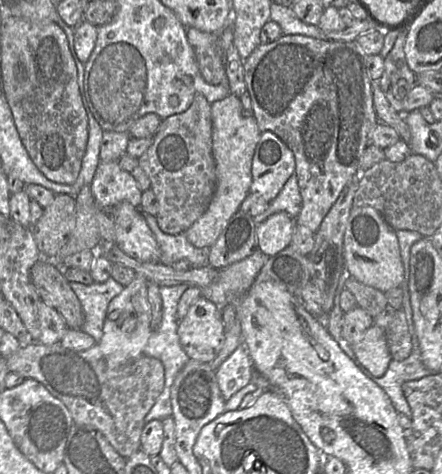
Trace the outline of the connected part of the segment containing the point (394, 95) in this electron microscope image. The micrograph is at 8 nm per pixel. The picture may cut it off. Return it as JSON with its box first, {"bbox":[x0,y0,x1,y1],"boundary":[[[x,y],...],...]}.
{"bbox":[378,27,418,114],"boundary":[[[405,27],[394,31],[400,33],[392,49],[384,57],[384,72],[378,81],[391,107],[398,113],[406,114],[404,108],[407,94],[418,84],[404,53],[407,31]]]}

